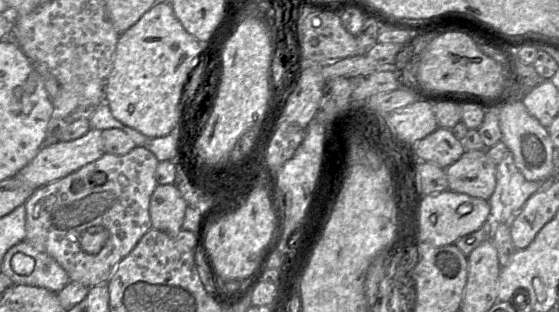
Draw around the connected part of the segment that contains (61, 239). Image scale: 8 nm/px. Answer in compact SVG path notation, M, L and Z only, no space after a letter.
M136 146L125 155L105 153L79 170L36 189L25 202L25 240L53 257L67 272L70 281L79 282L88 288L107 284L118 264L152 228L149 204L157 187L155 172L158 163L146 146Z

